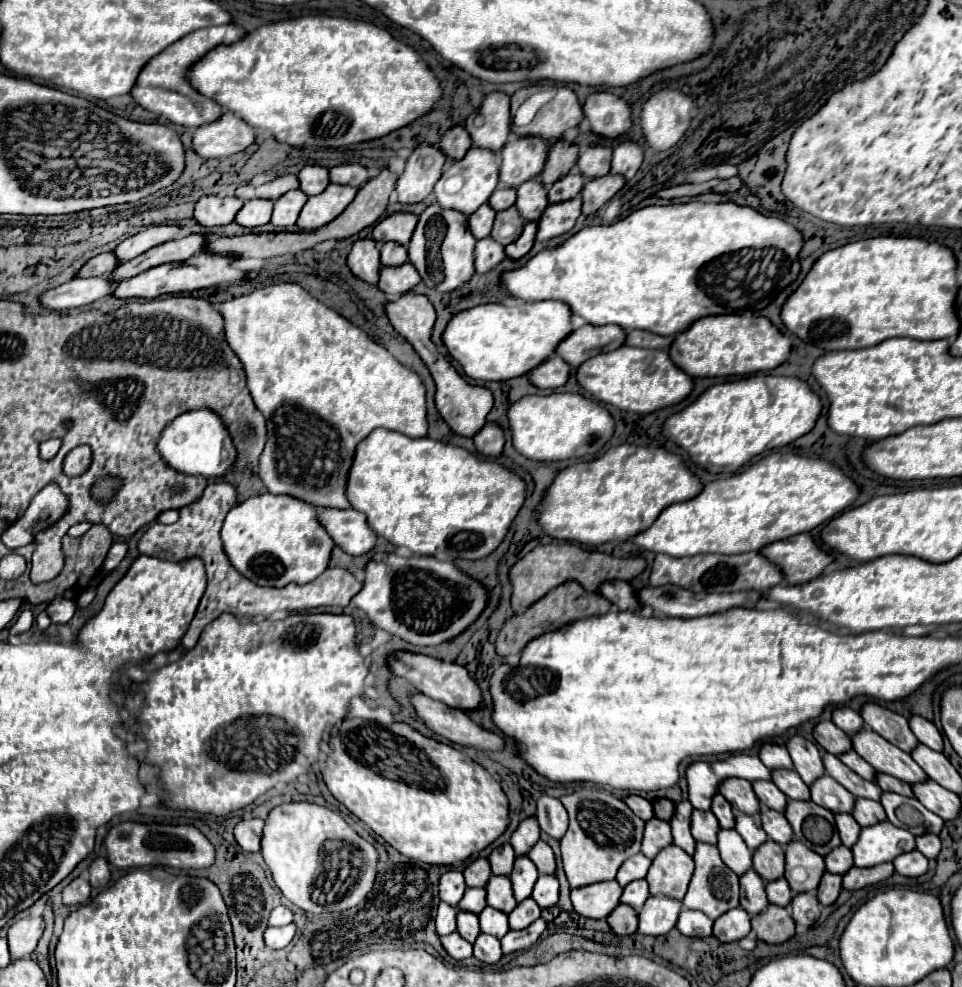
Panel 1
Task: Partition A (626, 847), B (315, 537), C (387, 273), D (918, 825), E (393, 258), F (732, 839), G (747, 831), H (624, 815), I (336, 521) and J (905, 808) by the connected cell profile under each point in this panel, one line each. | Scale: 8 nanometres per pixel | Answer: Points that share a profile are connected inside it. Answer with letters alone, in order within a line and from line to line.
A H
B
C
D J
E
F
G
I

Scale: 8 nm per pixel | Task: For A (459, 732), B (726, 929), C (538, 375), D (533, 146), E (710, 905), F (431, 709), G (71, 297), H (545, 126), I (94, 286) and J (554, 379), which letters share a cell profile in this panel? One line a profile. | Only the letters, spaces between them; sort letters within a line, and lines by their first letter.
A F
B
C J
D
E
G I
H

